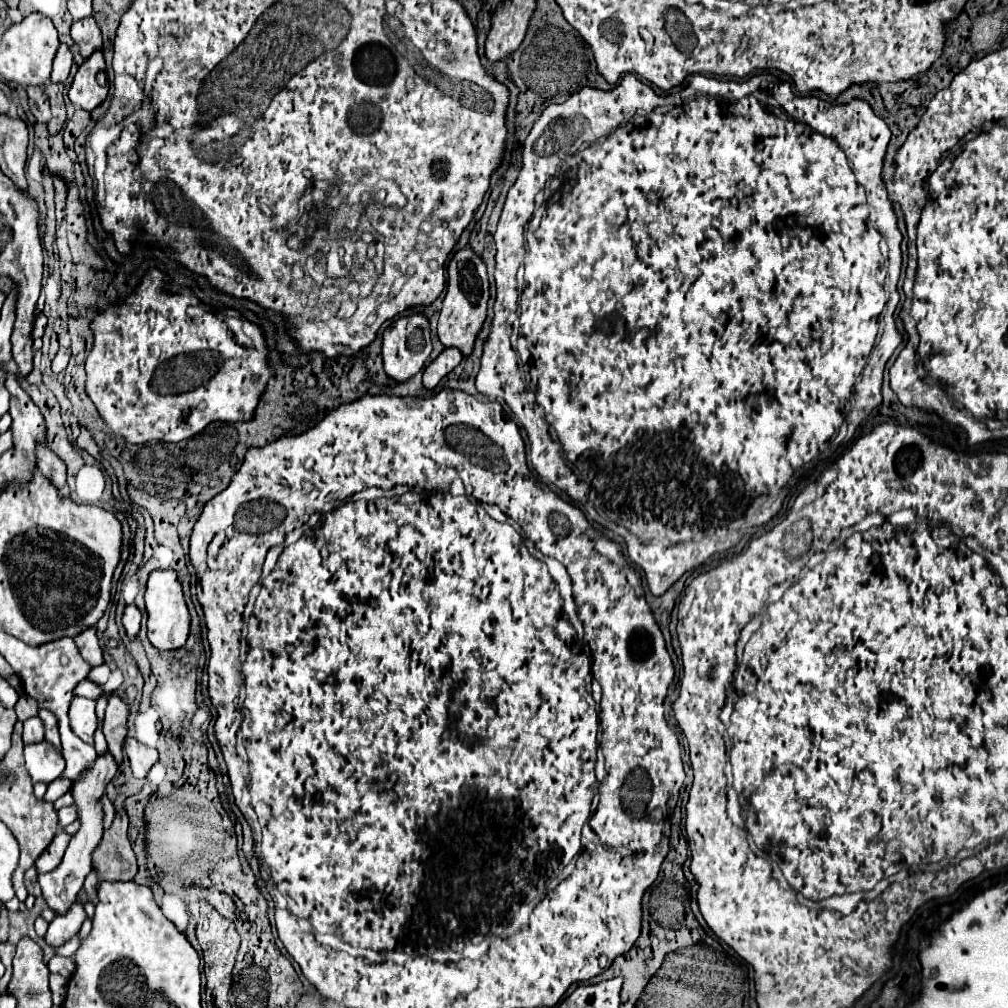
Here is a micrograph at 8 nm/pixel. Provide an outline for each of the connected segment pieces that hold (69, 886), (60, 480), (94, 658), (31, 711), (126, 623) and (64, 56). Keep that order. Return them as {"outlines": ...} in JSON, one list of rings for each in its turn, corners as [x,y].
{"outlines":[[[[103,753],[97,755],[95,763],[91,763],[91,771],[87,771],[87,775],[83,775],[83,779],[79,779],[79,783],[73,783],[73,797],[75,797],[75,805],[81,813],[81,829],[73,835],[65,857],[61,861],[61,865],[57,869],[53,869],[51,873],[39,875],[39,885],[43,889],[43,899],[47,901],[47,905],[57,913],[57,915],[65,915],[69,911],[69,907],[75,903],[77,893],[83,887],[85,877],[91,873],[91,853],[97,847],[101,835],[103,835],[103,825],[101,825],[101,807],[99,807],[99,797],[105,791],[105,785],[115,777],[117,773],[117,763],[115,759],[111,759],[111,753]]],[[[39,447],[39,471],[59,487],[59,495],[63,495],[63,487],[67,485],[67,475],[65,475],[65,463],[49,449],[49,447]]],[[[95,627],[83,631],[83,633],[77,635],[73,641],[75,641],[81,657],[83,657],[91,667],[103,665],[103,649],[101,649],[99,639],[97,639],[97,635],[95,635]]],[[[23,693],[23,695],[19,697],[17,705],[15,705],[15,711],[17,711],[17,717],[29,719],[29,717],[35,717],[35,715],[37,715],[39,707],[37,707],[37,701],[35,701],[33,697],[29,697],[29,695]]],[[[131,603],[131,605],[125,607],[125,613],[123,613],[123,619],[121,621],[123,621],[123,627],[127,631],[127,637],[129,639],[135,639],[137,633],[139,633],[139,623],[141,623],[141,613],[135,607],[135,603]]],[[[61,45],[55,59],[53,59],[53,73],[51,73],[51,81],[53,83],[65,83],[69,77],[69,69],[73,63],[73,55],[69,51],[67,45]]]]}

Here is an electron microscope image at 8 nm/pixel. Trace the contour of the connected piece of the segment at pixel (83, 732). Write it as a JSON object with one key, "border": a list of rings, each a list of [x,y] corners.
{"border":[[[73,697],[69,707],[69,721],[71,729],[85,741],[93,745],[93,733],[97,729],[97,715],[95,715],[95,701],[87,697]]]}

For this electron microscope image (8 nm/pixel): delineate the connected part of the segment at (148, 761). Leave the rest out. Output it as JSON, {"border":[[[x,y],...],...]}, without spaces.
{"border":[[[127,737],[125,739],[125,751],[127,751],[127,757],[129,757],[129,763],[131,763],[131,771],[137,779],[143,779],[149,769],[157,763],[159,755],[157,755],[157,749],[151,749],[147,745],[141,745],[137,739],[133,737]]]}

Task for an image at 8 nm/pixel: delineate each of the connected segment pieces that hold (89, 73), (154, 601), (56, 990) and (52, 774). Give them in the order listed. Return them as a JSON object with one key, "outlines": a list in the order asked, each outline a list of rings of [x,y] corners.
{"outlines":[[[[93,51],[93,55],[87,57],[83,61],[83,65],[77,69],[73,85],[69,89],[69,99],[75,107],[81,107],[85,111],[93,111],[97,105],[101,105],[105,101],[109,89],[95,81],[95,73],[99,69],[105,69],[103,53]]],[[[173,569],[165,571],[153,571],[149,573],[147,579],[147,589],[145,589],[145,607],[147,607],[147,637],[153,647],[171,651],[179,649],[185,645],[187,635],[189,635],[189,611],[183,599],[183,591],[177,579],[177,573]]],[[[51,975],[49,977],[49,983],[51,983],[51,993],[53,993],[53,1003],[55,1005],[61,1005],[63,1003],[63,997],[65,997],[67,979],[61,977],[61,975]]],[[[41,741],[25,747],[25,765],[33,783],[45,783],[59,779],[65,771],[65,759],[51,743]]]]}

